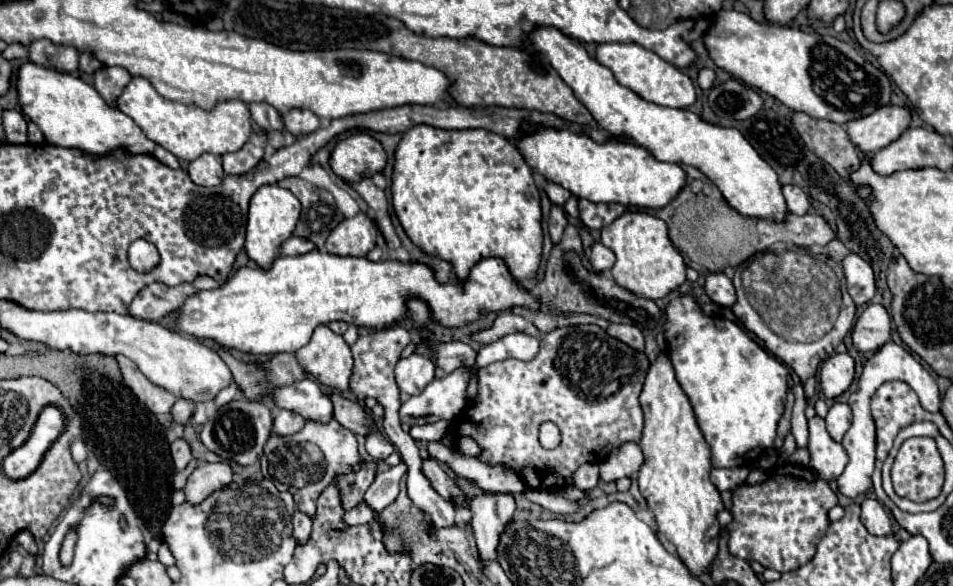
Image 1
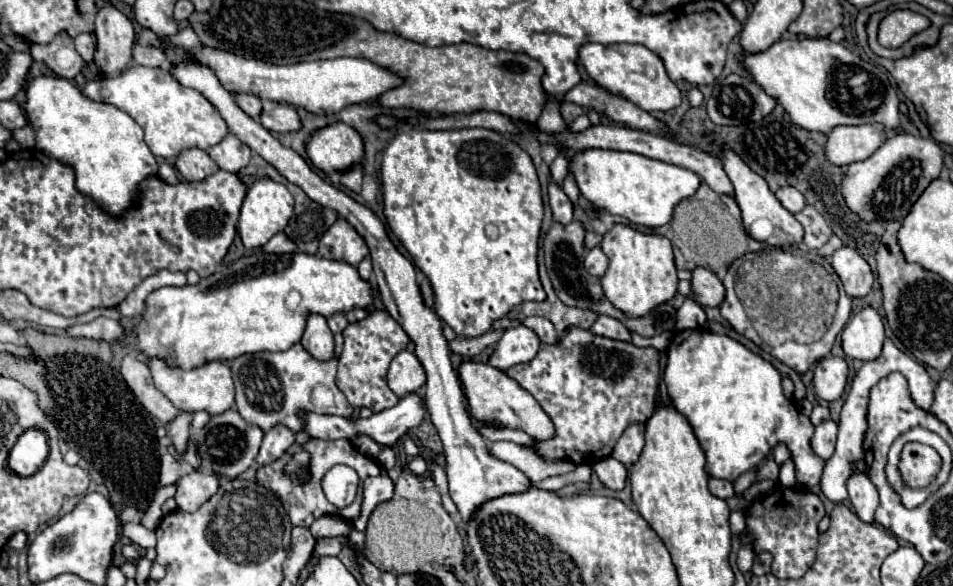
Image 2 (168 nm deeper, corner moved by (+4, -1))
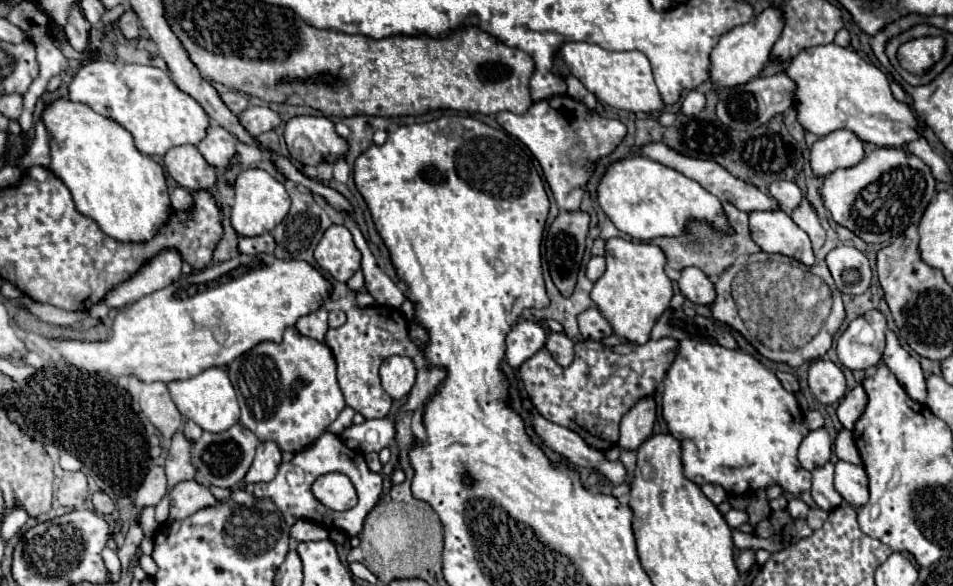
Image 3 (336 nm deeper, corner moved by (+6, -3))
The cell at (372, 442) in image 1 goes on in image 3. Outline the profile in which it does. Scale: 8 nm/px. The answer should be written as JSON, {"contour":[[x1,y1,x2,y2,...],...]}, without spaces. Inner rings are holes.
{"contour":[[294,327,284,331,280,345,266,341,248,351,248,355,234,359,228,367,228,375,242,411,240,423,260,441,278,441,282,451,298,453,300,447,316,441,346,407,336,383,332,351,324,343,300,335]]}

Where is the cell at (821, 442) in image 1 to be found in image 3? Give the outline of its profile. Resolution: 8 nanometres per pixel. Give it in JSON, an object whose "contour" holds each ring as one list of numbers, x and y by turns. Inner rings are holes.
{"contour":[[684,339,664,379,662,417,668,431,682,443,684,473,696,485,718,483,728,495,750,495,756,489,780,483,792,495,812,487,812,475,798,461,800,441,808,435,802,411,790,391,758,359,740,349,728,349,716,343]]}

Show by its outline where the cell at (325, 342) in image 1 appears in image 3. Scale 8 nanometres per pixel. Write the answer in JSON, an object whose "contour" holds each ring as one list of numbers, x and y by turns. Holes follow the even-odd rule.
{"contour":[[320,307,318,311,300,317,296,323,296,329,298,329,298,333,302,333,306,337,312,337,312,339,324,343,324,337,328,331,328,311,324,307]]}

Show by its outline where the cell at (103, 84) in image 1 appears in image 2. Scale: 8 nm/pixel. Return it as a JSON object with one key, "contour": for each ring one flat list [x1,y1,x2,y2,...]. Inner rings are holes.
{"contour":[[106,5,96,13,94,33,98,47,94,63,102,75,118,75,130,65,130,53,134,45,134,29,130,19,114,5]]}

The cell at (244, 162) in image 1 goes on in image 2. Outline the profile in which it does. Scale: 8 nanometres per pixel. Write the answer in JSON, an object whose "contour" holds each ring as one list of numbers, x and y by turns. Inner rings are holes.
{"contour":[[228,133,218,145,210,147,208,155,216,161,216,165,220,169,230,171,230,173,236,173,236,171,240,171,242,167,246,167,250,163,252,151,236,135]]}

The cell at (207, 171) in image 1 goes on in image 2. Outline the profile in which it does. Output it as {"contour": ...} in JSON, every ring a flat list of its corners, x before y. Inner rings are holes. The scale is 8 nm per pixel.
{"contour":[[198,147,184,149,176,157,174,167,180,171,180,175,186,181,202,181,208,175,214,175,218,171,218,165,210,159,210,155,204,149,198,149]]}

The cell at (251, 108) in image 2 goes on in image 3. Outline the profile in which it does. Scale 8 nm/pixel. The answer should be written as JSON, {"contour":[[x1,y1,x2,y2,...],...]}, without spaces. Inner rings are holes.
{"contour":[[226,91,226,93,222,93,222,101,224,101,236,115,244,113,246,107,250,105,250,103,246,103,246,95,244,95,244,93,238,93,238,91]]}

